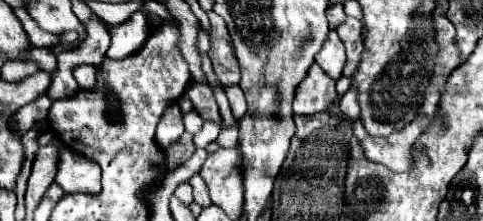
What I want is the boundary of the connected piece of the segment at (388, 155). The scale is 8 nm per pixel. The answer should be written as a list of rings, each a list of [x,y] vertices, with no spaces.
[[[416,117],[410,125],[406,125],[404,129],[388,135],[388,137],[364,137],[362,149],[364,149],[366,161],[382,163],[394,171],[410,169],[410,165],[414,165],[412,153],[410,153],[412,145],[428,129],[430,123],[432,123],[432,119]]]

